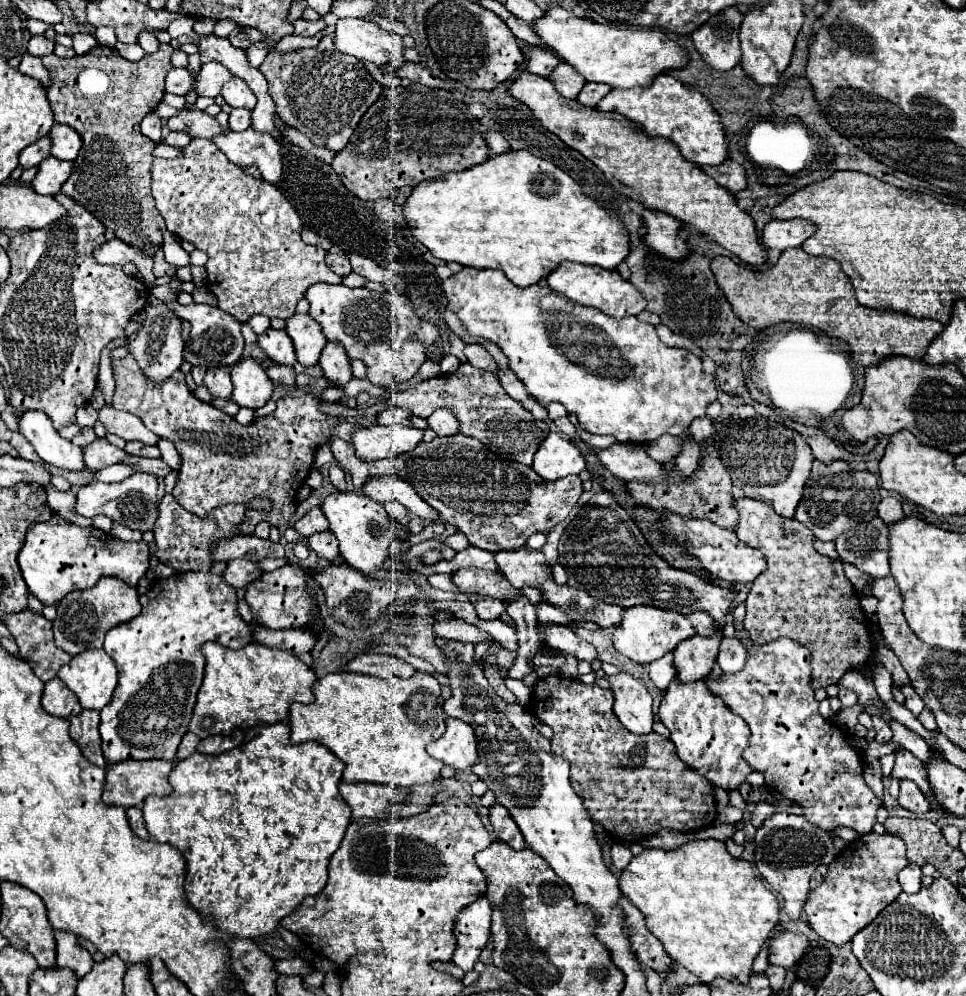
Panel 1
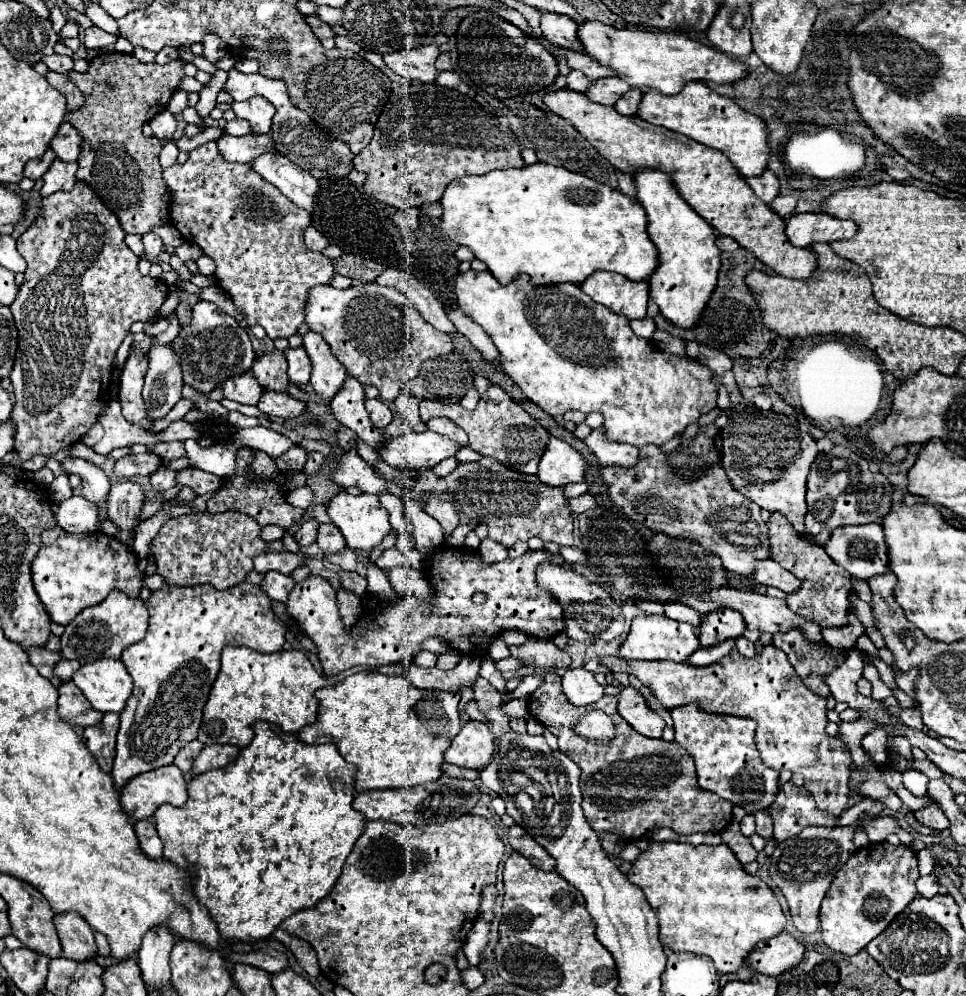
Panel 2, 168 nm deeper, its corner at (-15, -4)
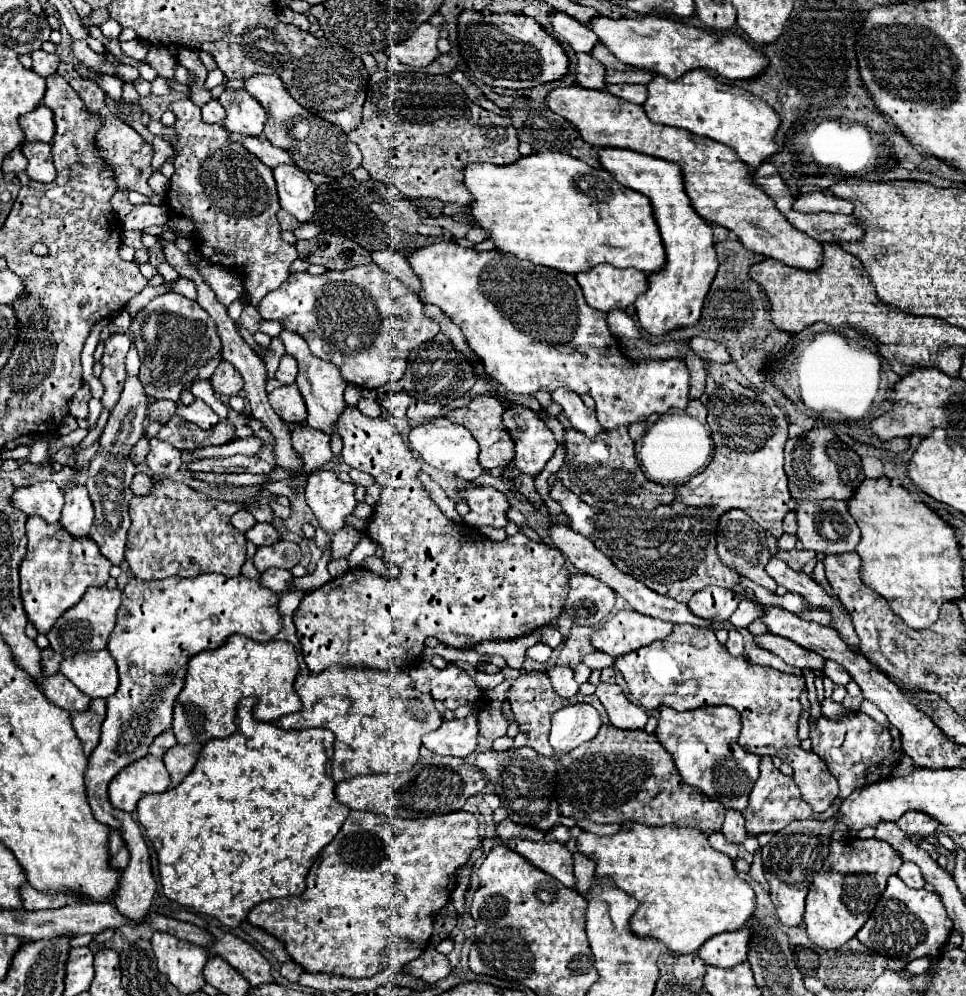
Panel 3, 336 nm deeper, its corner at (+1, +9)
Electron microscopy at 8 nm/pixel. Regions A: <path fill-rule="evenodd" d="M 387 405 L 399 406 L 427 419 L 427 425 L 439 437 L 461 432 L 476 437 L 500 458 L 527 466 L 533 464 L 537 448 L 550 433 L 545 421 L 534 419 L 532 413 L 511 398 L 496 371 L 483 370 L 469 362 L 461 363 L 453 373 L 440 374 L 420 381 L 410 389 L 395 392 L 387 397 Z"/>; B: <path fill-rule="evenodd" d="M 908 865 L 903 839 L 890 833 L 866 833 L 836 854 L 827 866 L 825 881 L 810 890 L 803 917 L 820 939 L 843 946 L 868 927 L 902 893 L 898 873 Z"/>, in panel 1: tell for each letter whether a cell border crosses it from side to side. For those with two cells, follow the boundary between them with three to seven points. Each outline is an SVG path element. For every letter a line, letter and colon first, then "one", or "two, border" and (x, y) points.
A: two, border (426, 418), (437, 408), (449, 408), (456, 415), (459, 431)
B: one

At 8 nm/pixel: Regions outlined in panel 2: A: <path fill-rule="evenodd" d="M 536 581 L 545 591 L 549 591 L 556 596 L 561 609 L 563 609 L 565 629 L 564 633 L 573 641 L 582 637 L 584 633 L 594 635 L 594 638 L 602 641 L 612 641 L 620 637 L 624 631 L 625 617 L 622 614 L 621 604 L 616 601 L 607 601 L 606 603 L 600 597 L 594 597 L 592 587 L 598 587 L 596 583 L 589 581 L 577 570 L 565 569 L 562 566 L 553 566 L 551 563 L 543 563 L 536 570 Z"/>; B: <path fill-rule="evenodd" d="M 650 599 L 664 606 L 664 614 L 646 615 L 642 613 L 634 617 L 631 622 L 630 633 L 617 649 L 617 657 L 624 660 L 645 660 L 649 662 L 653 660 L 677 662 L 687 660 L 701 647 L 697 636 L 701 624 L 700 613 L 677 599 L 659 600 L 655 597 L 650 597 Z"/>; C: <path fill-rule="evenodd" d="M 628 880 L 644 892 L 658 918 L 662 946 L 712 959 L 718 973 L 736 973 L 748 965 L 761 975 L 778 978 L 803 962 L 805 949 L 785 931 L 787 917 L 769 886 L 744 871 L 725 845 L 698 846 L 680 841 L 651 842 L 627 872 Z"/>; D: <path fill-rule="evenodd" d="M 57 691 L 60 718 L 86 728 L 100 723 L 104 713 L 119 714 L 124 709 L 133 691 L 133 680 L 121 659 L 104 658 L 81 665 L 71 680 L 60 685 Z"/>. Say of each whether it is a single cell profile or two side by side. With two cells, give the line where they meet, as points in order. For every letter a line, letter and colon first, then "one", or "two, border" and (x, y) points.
A: one
B: two, border (663, 615), (675, 620), (686, 621), (696, 631)
C: two, border (784, 931), (782, 930), (768, 938), (761, 939), (748, 952), (745, 957), (745, 964)
D: two, border (71, 679), (87, 701), (102, 714)

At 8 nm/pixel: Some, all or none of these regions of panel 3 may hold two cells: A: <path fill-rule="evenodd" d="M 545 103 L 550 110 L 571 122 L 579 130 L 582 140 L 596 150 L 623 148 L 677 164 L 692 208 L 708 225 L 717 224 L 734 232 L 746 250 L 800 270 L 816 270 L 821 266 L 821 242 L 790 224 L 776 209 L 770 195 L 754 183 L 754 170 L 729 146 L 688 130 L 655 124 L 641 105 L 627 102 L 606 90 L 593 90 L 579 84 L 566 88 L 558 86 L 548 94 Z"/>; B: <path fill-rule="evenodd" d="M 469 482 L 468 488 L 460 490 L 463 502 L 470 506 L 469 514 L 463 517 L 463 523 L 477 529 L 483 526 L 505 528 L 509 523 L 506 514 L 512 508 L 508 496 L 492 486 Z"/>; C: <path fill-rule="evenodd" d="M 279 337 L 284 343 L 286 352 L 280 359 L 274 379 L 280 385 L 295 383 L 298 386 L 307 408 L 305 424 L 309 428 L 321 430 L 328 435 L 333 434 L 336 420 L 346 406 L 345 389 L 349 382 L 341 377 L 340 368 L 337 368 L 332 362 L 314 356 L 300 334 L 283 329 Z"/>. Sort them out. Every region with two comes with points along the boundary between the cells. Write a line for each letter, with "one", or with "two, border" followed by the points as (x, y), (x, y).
A: one
B: one
C: two, border (285, 353), (289, 353), (295, 359), (297, 366), (295, 382)

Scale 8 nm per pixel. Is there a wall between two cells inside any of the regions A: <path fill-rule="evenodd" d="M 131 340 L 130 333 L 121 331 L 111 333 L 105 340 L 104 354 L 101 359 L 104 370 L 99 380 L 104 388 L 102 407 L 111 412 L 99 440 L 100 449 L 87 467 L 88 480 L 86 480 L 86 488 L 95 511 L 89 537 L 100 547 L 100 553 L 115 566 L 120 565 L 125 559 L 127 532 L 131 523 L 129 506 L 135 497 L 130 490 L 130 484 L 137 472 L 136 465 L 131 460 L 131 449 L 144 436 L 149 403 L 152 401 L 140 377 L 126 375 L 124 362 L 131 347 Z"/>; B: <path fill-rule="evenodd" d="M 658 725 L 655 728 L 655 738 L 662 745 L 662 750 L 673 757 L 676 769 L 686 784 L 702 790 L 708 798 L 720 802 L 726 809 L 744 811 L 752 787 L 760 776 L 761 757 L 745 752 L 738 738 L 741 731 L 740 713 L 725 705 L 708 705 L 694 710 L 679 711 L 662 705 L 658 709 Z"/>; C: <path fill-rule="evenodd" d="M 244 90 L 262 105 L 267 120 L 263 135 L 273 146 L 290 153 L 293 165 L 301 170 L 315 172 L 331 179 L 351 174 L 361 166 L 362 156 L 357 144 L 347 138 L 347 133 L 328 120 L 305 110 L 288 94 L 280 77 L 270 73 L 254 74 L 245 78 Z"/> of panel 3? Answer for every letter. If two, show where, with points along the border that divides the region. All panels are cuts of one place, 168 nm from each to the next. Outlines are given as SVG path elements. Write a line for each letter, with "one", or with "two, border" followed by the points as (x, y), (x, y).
A: two, border (126, 376), (121, 394), (111, 411)
B: one
C: one

